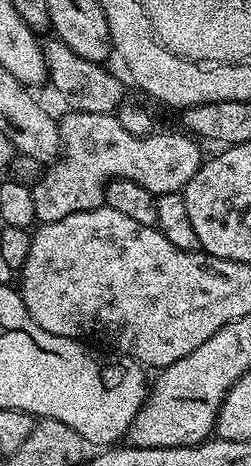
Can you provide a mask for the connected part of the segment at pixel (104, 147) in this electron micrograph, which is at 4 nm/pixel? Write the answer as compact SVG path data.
M66 111L65 117L60 117L62 153L44 169L38 181L32 184L35 198L35 214L41 224L59 222L59 218L67 218L67 214L79 214L87 210L102 207L105 202L105 185L117 176L131 178L131 182L139 182L143 190L151 190L154 196L162 196L168 192L181 192L187 182L198 172L203 163L202 145L192 135L177 132L154 131L152 136L136 136L127 134L123 126L119 126L116 115L100 112Z

